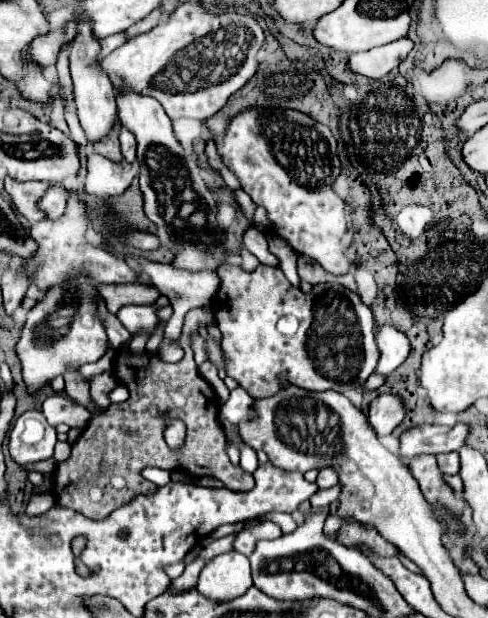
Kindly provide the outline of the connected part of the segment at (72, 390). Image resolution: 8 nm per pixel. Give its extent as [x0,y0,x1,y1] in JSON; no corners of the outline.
[64,372,94,412]

